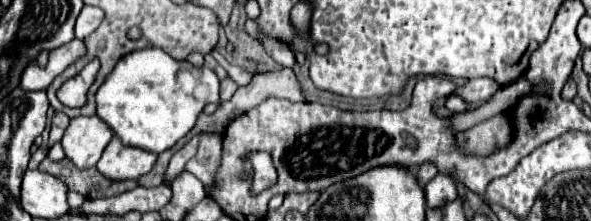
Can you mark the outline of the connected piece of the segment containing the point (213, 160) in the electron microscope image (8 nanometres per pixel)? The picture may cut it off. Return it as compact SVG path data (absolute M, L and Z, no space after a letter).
M199 133L201 143L197 155L185 165L189 173L199 177L203 185L211 185L215 177L215 169L221 163L221 137L217 133Z

